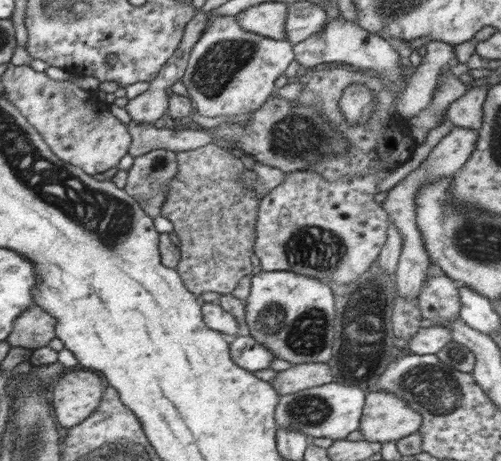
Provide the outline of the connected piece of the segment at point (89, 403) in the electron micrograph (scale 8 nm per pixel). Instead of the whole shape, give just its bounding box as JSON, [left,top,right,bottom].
[52,371,106,428]

